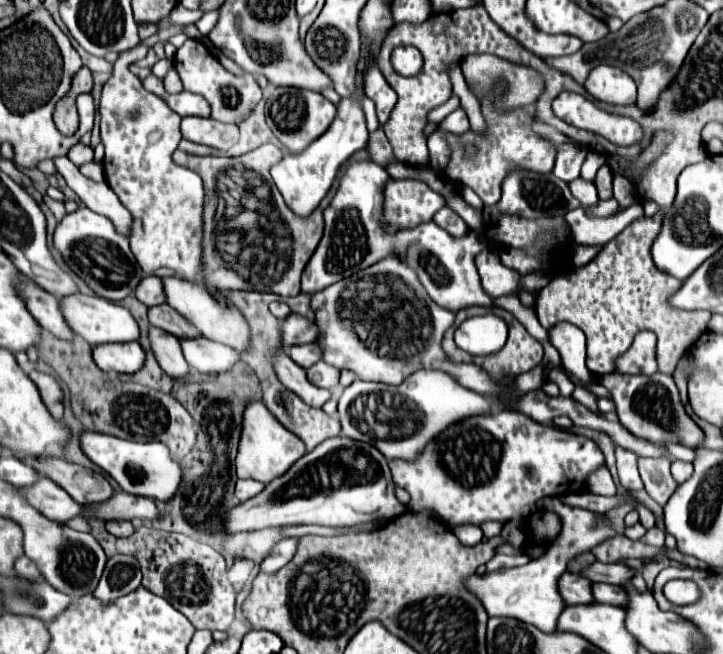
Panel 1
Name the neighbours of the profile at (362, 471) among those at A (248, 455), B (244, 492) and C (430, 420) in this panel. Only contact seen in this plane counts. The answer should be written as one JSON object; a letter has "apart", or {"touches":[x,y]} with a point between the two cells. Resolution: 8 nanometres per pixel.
{"A":{"touches":[286,470]},"B":{"touches":[253,495]},"C":{"touches":[367,443]}}

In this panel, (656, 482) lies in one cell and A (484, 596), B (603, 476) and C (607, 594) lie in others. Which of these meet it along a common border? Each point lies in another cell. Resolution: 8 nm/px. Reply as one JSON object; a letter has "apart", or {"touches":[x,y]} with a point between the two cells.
{"A":"apart","B":"apart","C":"apart"}

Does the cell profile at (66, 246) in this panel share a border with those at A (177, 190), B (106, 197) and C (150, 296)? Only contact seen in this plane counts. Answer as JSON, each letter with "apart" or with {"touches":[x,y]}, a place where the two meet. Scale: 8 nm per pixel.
{"A":{"touches":[135,257]},"B":{"touches":[107,218]},"C":{"touches":[137,285]}}

